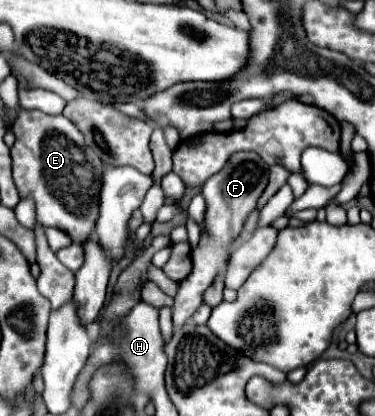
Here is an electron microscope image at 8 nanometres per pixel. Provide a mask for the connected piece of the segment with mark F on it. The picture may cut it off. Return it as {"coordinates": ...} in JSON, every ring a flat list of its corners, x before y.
{"coordinates":[[240,151,240,153,232,155,232,159,228,159,224,169,220,173,212,175,204,183,202,195,206,199,206,221,204,221,206,233,202,235,200,245,192,251,192,265,194,265,192,273,188,275,188,279,184,279,180,283,180,289,174,297,172,317,174,317,176,327,184,325,192,317,192,313,200,307,204,291,214,281,218,271,226,265,226,261,232,253,232,243,242,233,242,225,244,225,248,213,254,211,256,201,262,195,266,183,268,183,268,171,264,169,264,161,260,159,260,155,256,155,252,151]]}

